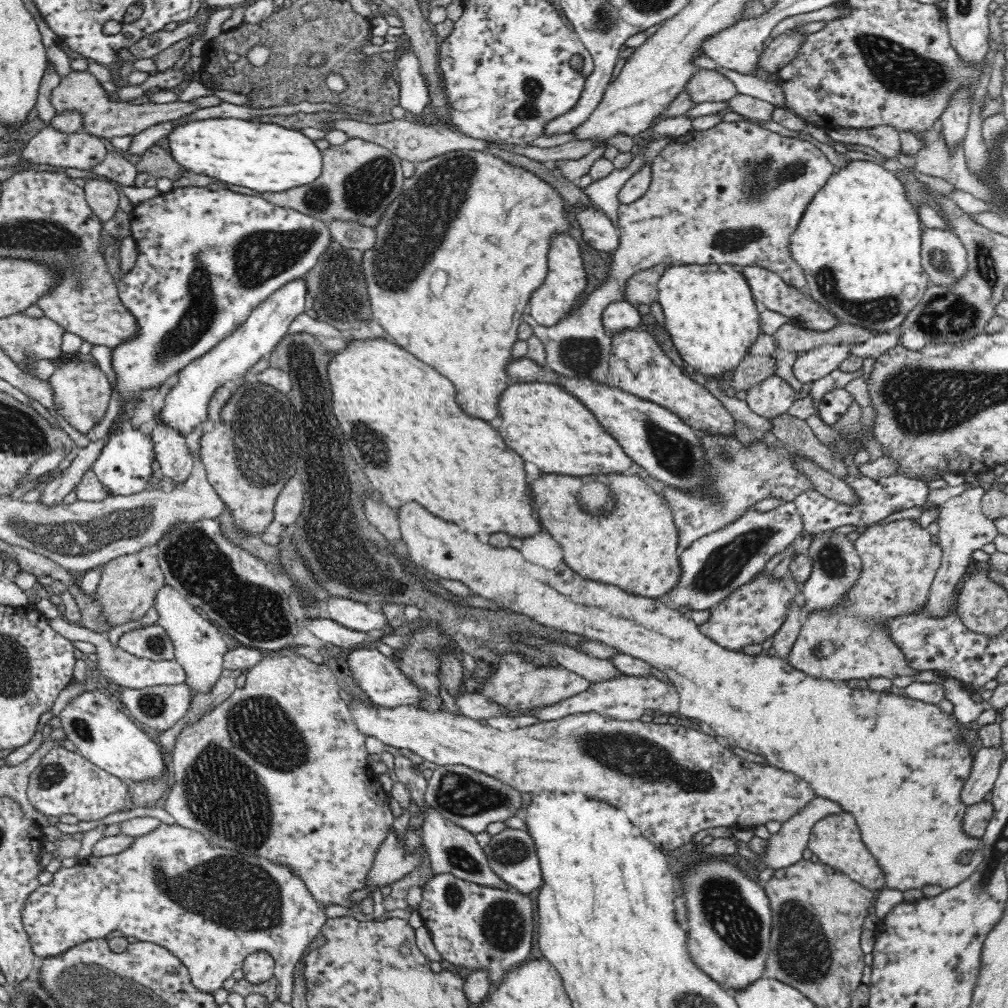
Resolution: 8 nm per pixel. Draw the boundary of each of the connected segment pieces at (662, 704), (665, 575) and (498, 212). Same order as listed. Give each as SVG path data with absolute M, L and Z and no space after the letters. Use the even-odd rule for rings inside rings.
M616 674L612 678L604 678L600 682L592 682L584 692L576 696L562 700L554 706L536 709L533 714L540 721L558 720L571 714L596 712L614 720L638 720L644 714L656 710L663 714L669 714L679 710L680 696L676 687L659 680L652 674L646 676L632 676L631 674Z
M542 474L538 480L532 482L532 490L534 494L534 508L538 510L538 518L540 522L544 524L544 528L556 538L556 542L562 546L564 550L564 562L565 564L578 573L584 578L601 582L604 584L614 585L621 588L624 592L630 594L640 595L646 598L653 599L666 599L666 594L668 594L675 586L678 584L682 574L682 566L680 563L680 556L678 556L678 545L679 545L679 532L676 528L673 514L671 513L671 508L668 502L663 498L662 494L657 494L650 489L650 486L646 482L638 477L638 475L627 476L622 474L610 474L610 476L588 476L588 478L572 478L572 476L556 476L556 474ZM608 498L614 498L616 504L614 504L614 510L610 514L606 514L604 508L610 510L610 502L606 504Z
M454 150L416 163L412 176L404 179L400 194L386 207L382 222L375 228L377 241L374 248L365 251L362 261L372 310L371 316L384 328L391 340L454 383L457 401L468 414L483 418L485 422L490 423L499 414L499 398L508 385L508 375L504 371L504 366L512 358L510 349L518 340L517 334L522 314L528 312L531 294L544 282L549 273L547 254L551 242L562 234L568 234L571 228L565 197L557 192L551 182L536 174L534 170L506 162L503 158L487 151ZM436 270L442 270L446 276L444 284L440 284L442 290L438 294L432 292L432 272Z

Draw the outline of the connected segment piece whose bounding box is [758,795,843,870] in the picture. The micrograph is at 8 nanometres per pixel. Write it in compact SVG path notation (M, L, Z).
M814 796L802 810L781 823L781 829L769 838L768 848L761 853L760 868L775 870L796 864L802 859L811 835L811 828L822 817L838 814L843 808L837 802Z

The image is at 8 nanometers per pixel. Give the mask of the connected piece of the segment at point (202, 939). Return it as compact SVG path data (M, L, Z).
M160 823L154 830L134 838L134 842L128 848L120 850L118 854L101 857L95 857L91 854L86 858L79 859L72 867L60 868L58 872L52 874L52 880L49 883L40 884L36 890L32 890L32 894L28 894L21 914L24 931L28 934L32 951L38 958L56 956L56 954L62 954L66 950L80 945L82 942L105 938L111 932L120 931L124 933L125 937L134 937L140 942L152 942L175 954L182 964L188 968L192 985L196 989L210 994L214 994L214 992L222 988L223 982L231 978L235 970L243 969L244 959L249 954L266 951L275 960L274 975L278 980L278 987L275 992L276 999L284 1004L290 1004L292 1000L294 979L299 964L298 960L304 956L304 950L306 950L307 946L320 936L321 929L323 929L324 924L328 920L325 912L318 907L316 899L306 889L304 881L292 873L288 867L278 865L278 863L273 863L262 857L245 855L227 848L212 846L201 832L184 828L178 823L171 825Z

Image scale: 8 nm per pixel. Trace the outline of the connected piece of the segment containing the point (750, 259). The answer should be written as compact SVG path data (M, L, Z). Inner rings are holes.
M736 121L736 122L720 122L707 130L696 131L692 129L684 137L676 137L672 139L652 160L652 178L648 190L644 193L642 198L634 200L630 204L621 204L618 208L618 226L620 236L620 246L611 255L611 273L605 278L603 285L592 291L592 294L586 298L586 301L580 308L576 308L572 314L563 318L558 324L554 326L540 326L536 325L533 328L534 335L536 335L542 343L544 343L544 350L546 355L545 366L562 376L568 378L591 378L598 382L607 382L609 378L609 354L611 352L611 336L606 334L604 325L602 325L601 314L612 301L622 300L624 296L624 286L632 274L646 270L656 265L670 264L670 262L683 262L685 265L711 265L711 264L730 264L738 267L742 266L759 266L767 268L775 272L784 279L784 282L799 288L804 294L809 294L808 283L802 267L792 258L790 248L790 237L792 232L796 230L798 222L802 219L804 210L808 206L808 202L814 198L816 192L824 186L824 182L831 177L836 168L828 161L818 147L813 145L810 141L798 139L794 137L781 136L776 132L772 132L760 125L751 123L750 121Z

